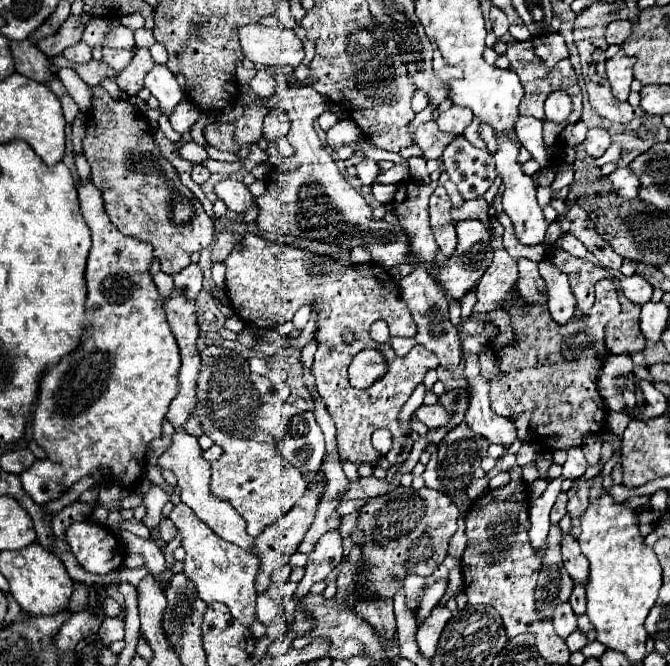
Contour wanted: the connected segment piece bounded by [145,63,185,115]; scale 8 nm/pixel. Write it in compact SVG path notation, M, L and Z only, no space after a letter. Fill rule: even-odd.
M155 63L155 67L145 77L145 87L153 97L157 97L159 107L161 111L165 111L165 115L171 115L173 107L185 97L185 93L177 85L177 75L167 65Z

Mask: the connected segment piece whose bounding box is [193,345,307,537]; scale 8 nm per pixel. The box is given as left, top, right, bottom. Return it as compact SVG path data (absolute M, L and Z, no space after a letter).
M209 345L201 351L201 375L193 415L199 417L203 433L223 449L221 459L211 463L211 493L235 507L235 511L249 523L247 533L253 537L289 513L303 497L307 487L303 473L279 457L279 451L275 449L275 437L271 437L271 433L253 431L257 409L265 403L288 403L290 391L287 385L281 389L265 375L253 373L247 359L231 349Z

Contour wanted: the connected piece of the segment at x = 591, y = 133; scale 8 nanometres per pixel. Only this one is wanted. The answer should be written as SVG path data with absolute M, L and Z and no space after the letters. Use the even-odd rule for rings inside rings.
M595 127L595 129L587 131L587 137L585 137L583 145L585 145L585 151L591 157L599 157L599 155L603 155L607 151L607 147L611 145L611 139L609 139L609 133L605 129Z

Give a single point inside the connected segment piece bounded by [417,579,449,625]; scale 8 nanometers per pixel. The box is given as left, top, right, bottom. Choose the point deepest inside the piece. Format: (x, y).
(433, 593)

